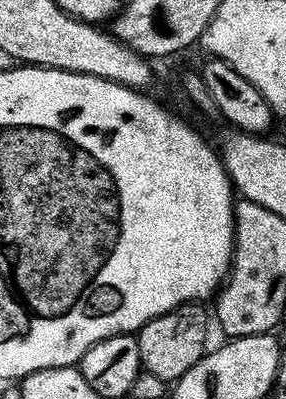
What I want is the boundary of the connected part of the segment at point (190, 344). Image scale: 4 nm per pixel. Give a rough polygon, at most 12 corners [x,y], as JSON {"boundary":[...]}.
{"boundary":[[197,303],[135,336],[144,372],[175,383],[207,351]]}

